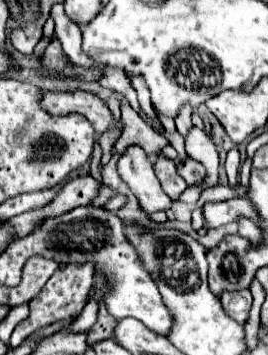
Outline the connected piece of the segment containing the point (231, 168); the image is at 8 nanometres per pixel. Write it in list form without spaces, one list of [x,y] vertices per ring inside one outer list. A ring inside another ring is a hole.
[[[230,150],[228,152],[228,158],[226,158],[226,174],[228,174],[228,180],[230,180],[230,186],[236,188],[238,182],[238,150]]]

